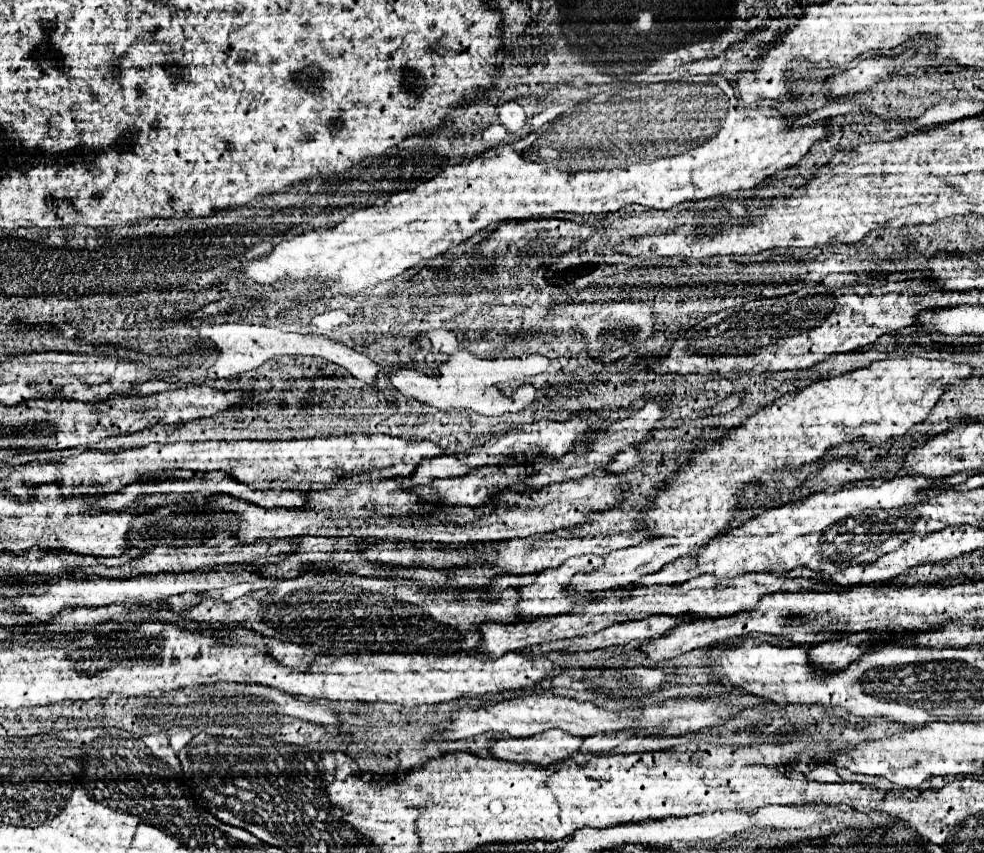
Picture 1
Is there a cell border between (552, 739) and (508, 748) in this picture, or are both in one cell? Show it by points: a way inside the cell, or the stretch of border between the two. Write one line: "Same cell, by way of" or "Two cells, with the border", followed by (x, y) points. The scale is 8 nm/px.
Same cell, by way of (530, 744)

